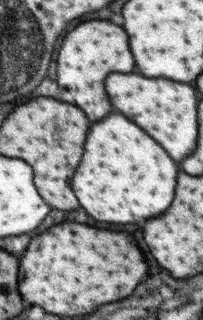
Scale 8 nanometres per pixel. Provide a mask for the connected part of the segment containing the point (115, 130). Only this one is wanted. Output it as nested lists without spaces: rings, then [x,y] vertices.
[[[121,114],[95,122],[85,142],[83,160],[71,182],[81,206],[99,222],[131,224],[163,214],[175,198],[177,166],[169,154],[137,124]]]

